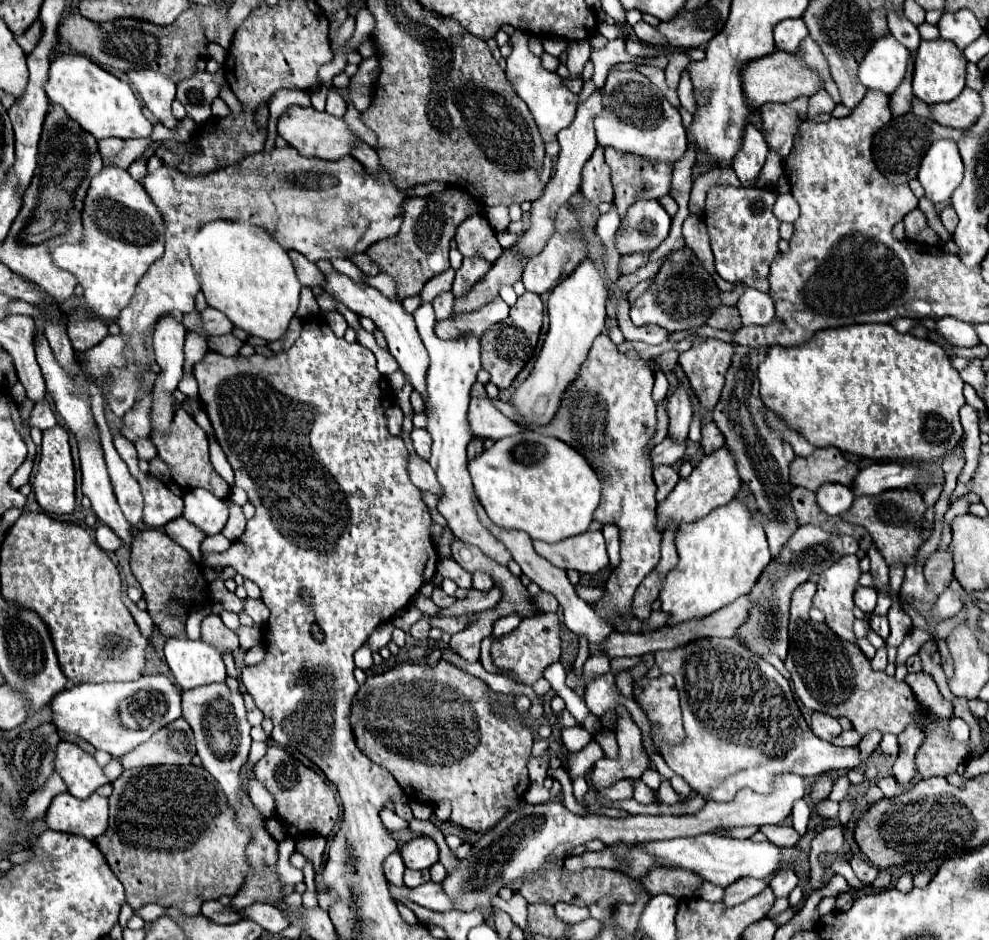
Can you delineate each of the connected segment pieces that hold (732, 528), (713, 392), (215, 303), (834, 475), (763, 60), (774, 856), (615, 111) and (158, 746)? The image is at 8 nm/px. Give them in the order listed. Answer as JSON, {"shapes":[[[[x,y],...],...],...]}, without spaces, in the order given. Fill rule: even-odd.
{"shapes":[[[[738,499],[710,511],[704,519],[682,525],[676,535],[678,565],[666,575],[660,589],[660,611],[668,613],[668,625],[680,625],[690,619],[702,619],[722,609],[724,605],[746,595],[762,569],[772,559],[762,525],[752,519],[752,513]]],[[[706,339],[700,345],[680,353],[678,363],[704,409],[714,409],[724,387],[724,373],[728,371],[732,353],[734,345],[720,339]]],[[[212,221],[204,225],[190,243],[190,261],[200,277],[200,287],[208,307],[222,311],[234,327],[240,327],[248,335],[260,337],[268,343],[286,337],[284,333],[288,331],[290,319],[296,315],[300,299],[302,285],[286,255],[286,249],[282,249],[274,239],[270,239],[268,233],[254,233],[252,225],[240,221]]],[[[836,447],[816,449],[810,457],[794,457],[790,463],[790,483],[816,491],[824,483],[850,485],[858,469],[848,463]]],[[[776,51],[772,55],[760,57],[756,61],[750,61],[748,65],[744,65],[742,85],[744,85],[744,93],[748,97],[748,103],[754,107],[760,107],[768,101],[788,103],[792,99],[798,99],[800,95],[812,97],[812,93],[824,89],[824,79],[812,67],[808,67],[800,55]]],[[[716,833],[688,837],[688,839],[648,841],[648,843],[638,843],[638,845],[642,851],[656,857],[656,861],[660,861],[664,867],[668,867],[668,869],[680,867],[680,869],[692,871],[700,879],[710,881],[720,887],[726,887],[740,877],[756,877],[756,879],[770,877],[772,873],[776,873],[776,869],[780,869],[780,865],[790,863],[786,859],[786,855],[782,853],[782,849],[778,849],[770,841],[754,843],[752,839],[728,839],[728,837],[720,837]]],[[[612,69],[604,85],[602,105],[604,111],[594,119],[596,137],[602,147],[614,147],[618,151],[668,163],[674,163],[684,155],[688,141],[680,113],[646,75]]],[[[180,717],[162,727],[144,745],[120,757],[124,769],[152,767],[152,765],[188,765],[196,755],[194,735],[190,725]]]]}

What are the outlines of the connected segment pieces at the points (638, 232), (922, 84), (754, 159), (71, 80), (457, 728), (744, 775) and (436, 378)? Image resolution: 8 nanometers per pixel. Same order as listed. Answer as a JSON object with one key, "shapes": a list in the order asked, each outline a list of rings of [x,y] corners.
{"shapes":[[[[636,201],[616,231],[616,251],[620,255],[650,253],[668,237],[668,231],[670,215],[658,201]]],[[[934,39],[934,41],[920,41],[920,47],[914,57],[914,95],[928,105],[952,101],[960,95],[966,81],[966,57],[964,53],[950,41]]],[[[748,125],[744,133],[744,143],[738,151],[738,157],[732,163],[732,169],[736,171],[742,187],[750,187],[754,183],[754,179],[760,175],[766,155],[768,155],[768,145],[762,133],[754,125]]],[[[62,53],[52,59],[44,91],[50,103],[64,107],[68,117],[74,119],[82,129],[92,133],[96,139],[136,139],[148,137],[152,133],[152,123],[142,115],[142,105],[130,85],[98,67],[86,55]]],[[[440,659],[436,665],[424,665],[424,663],[400,663],[396,665],[394,669],[386,671],[386,673],[380,673],[380,675],[374,675],[374,677],[368,677],[364,685],[360,685],[358,693],[354,695],[352,699],[352,709],[350,709],[350,725],[352,725],[352,733],[354,733],[354,739],[356,739],[356,745],[362,749],[364,755],[368,755],[376,765],[382,765],[386,767],[394,777],[396,781],[400,783],[404,795],[408,801],[414,801],[414,803],[428,803],[428,805],[436,805],[440,801],[450,801],[452,805],[452,813],[448,817],[448,821],[460,825],[460,827],[466,827],[466,829],[472,829],[472,831],[488,831],[496,821],[500,821],[510,809],[514,809],[514,805],[524,797],[524,793],[528,791],[530,787],[530,777],[528,777],[528,769],[526,769],[526,763],[528,763],[528,757],[530,757],[530,749],[532,749],[532,743],[534,743],[534,737],[532,737],[532,731],[526,727],[524,721],[520,719],[514,719],[514,717],[506,717],[504,719],[504,713],[500,713],[496,707],[490,705],[492,699],[490,699],[490,689],[488,685],[484,685],[482,679],[478,677],[472,677],[468,675],[466,671],[450,665],[448,661]]],[[[700,639],[674,651],[658,651],[656,665],[662,673],[676,679],[684,715],[686,739],[682,745],[660,745],[660,753],[668,767],[680,775],[694,793],[710,801],[730,801],[734,795],[750,787],[756,793],[772,791],[772,783],[782,773],[816,777],[826,771],[850,771],[862,763],[858,747],[836,747],[818,739],[806,725],[790,683],[762,657],[744,649],[738,639]]],[[[420,305],[414,311],[414,321],[418,327],[418,333],[428,349],[430,355],[430,367],[428,367],[428,397],[430,397],[430,407],[426,409],[428,415],[428,433],[432,435],[432,457],[430,465],[438,475],[438,481],[442,485],[442,493],[438,499],[438,511],[446,517],[448,527],[456,537],[462,541],[478,545],[488,557],[494,561],[508,565],[512,555],[500,541],[496,541],[484,525],[480,525],[472,501],[472,481],[470,473],[466,469],[466,445],[470,443],[470,433],[468,433],[468,401],[470,401],[470,387],[476,383],[476,373],[480,371],[480,339],[474,333],[464,333],[458,339],[448,339],[442,341],[434,335],[432,323],[434,323],[434,311],[432,305]]]]}

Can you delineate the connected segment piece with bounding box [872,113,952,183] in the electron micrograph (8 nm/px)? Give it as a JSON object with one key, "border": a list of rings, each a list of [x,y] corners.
{"border":[[[906,113],[900,117],[892,117],[884,129],[880,129],[874,137],[872,153],[878,169],[884,177],[888,177],[892,183],[908,183],[910,179],[916,179],[922,155],[932,145],[932,139],[944,139],[952,137],[952,129],[938,125],[936,121],[930,121],[926,117],[918,117],[914,113]]]}

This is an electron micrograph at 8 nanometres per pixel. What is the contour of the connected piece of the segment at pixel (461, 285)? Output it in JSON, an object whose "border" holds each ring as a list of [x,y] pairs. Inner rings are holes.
{"border":[[[472,257],[472,259],[464,259],[462,267],[456,271],[454,283],[452,283],[452,293],[454,297],[462,297],[466,295],[490,269],[492,263],[488,261],[480,261],[480,257]]]}

